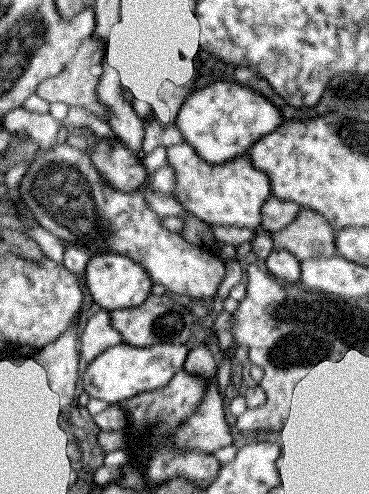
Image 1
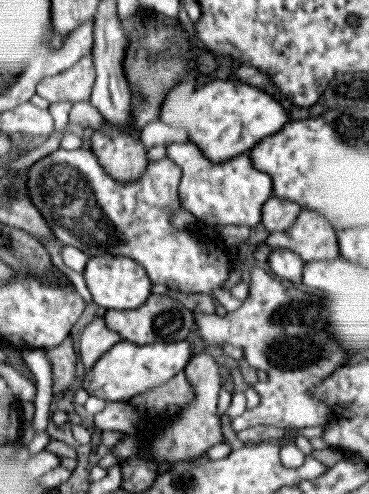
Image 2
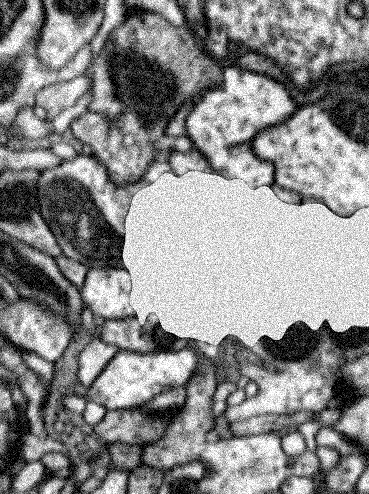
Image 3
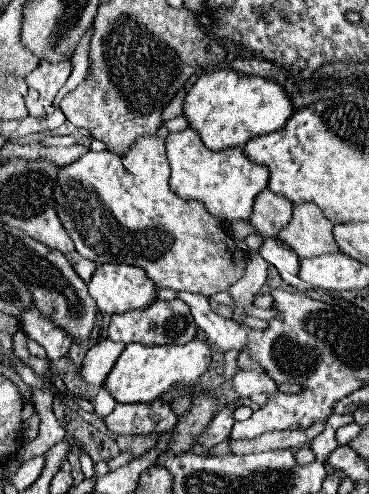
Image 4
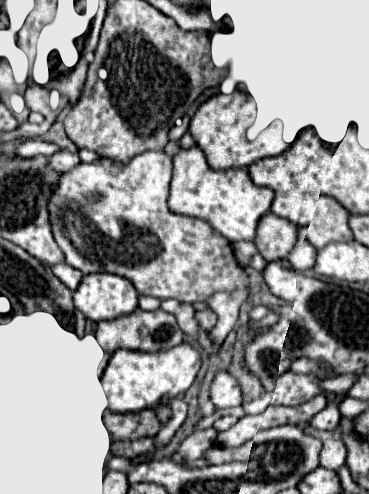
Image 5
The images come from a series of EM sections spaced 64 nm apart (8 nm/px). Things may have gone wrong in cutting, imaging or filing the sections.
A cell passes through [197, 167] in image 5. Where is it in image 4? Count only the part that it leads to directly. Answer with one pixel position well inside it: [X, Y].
[225, 181]

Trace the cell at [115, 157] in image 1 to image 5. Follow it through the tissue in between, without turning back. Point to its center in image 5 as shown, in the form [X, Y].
[146, 73]

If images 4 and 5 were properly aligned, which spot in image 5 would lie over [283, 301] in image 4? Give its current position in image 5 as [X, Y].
[269, 311]

